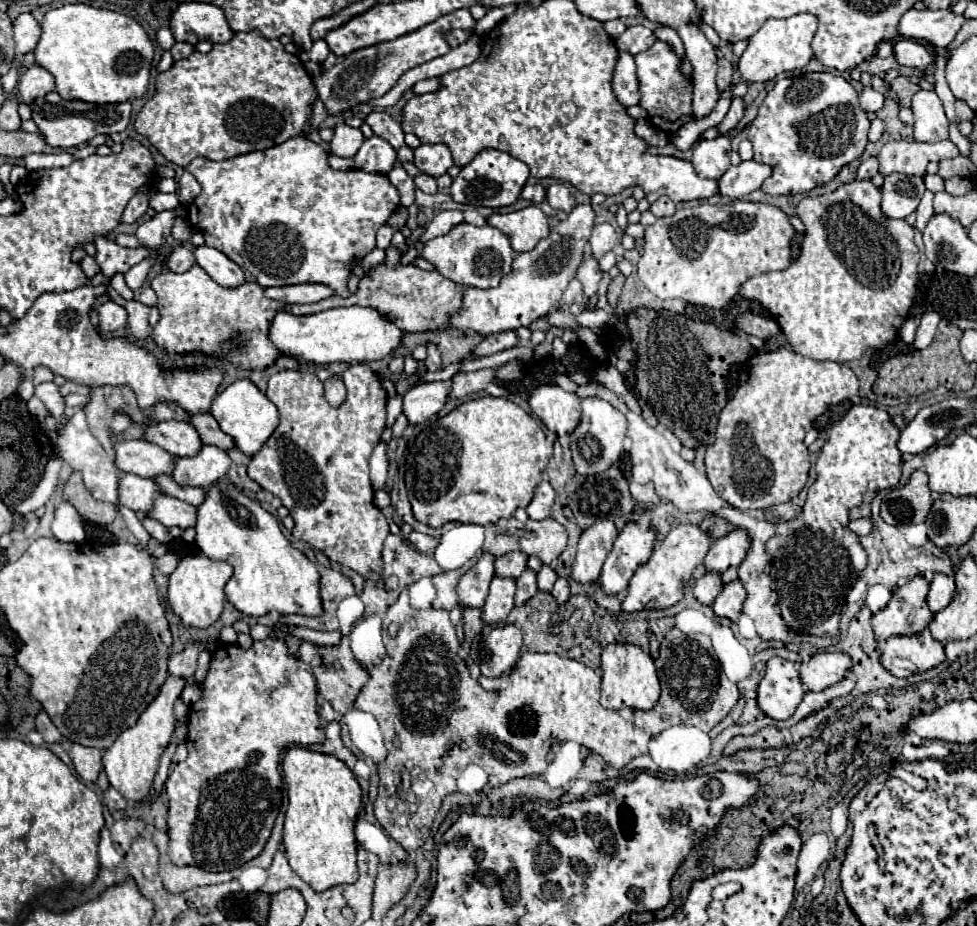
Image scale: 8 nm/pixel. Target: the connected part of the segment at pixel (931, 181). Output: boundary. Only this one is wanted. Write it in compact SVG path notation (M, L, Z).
M893 139L883 145L879 159L879 171L883 175L889 173L905 173L915 175L925 181L925 187L933 193L943 191L943 179L937 175L927 175L927 163L929 161L941 161L947 157L959 155L957 147L951 141L941 143L917 143L907 139Z

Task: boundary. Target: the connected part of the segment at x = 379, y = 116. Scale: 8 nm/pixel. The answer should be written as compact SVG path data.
M371 111L371 113L367 115L365 123L373 129L373 133L375 133L377 137L383 137L383 139L389 141L395 149L399 149L399 147L405 143L405 141L403 141L405 133L403 133L403 129L401 129L401 123L397 123L389 113L385 113L385 111Z

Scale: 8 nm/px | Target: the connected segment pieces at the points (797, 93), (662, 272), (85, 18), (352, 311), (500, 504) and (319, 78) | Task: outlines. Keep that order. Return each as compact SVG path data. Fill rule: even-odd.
M803 73L779 79L775 87L767 93L757 117L749 123L747 129L747 139L753 143L755 151L753 159L769 163L775 169L775 175L771 175L761 189L771 195L803 193L831 181L843 165L861 157L867 145L867 131L869 131L869 119L867 113L859 107L859 93L841 75Z
M731 201L727 205L697 205L677 209L671 217L659 217L645 229L645 245L637 265L637 275L643 285L659 299L685 299L691 305L725 307L745 283L745 279L769 271L783 271L791 263L791 239L795 229L787 215L767 203Z
M71 3L59 9L51 9L43 17L41 29L43 33L35 47L35 59L37 65L45 67L55 77L57 93L63 99L81 99L87 103L121 103L139 99L147 93L149 71L153 61L153 43L143 25L139 25L133 17L111 9Z
M337 307L337 309L313 313L313 315L293 315L287 311L279 311L271 321L269 339L285 357L293 357L297 361L305 361L313 365L353 363L353 361L369 363L375 359L383 359L399 345L401 329L397 329L391 321L387 321L383 315L379 315L375 309L369 309L369 307Z
M479 397L461 403L445 417L429 423L417 435L415 447L407 453L405 483L413 515L429 527L441 527L447 521L487 525L497 523L503 517L511 517L517 507L527 507L533 499L535 487L539 485L541 473L551 455L553 443L547 441L539 423L519 405L495 397Z
M457 9L457 11L443 15L441 19L435 19L433 23L427 23L425 27L419 27L417 31L411 31L409 35L401 35L393 41L383 41L383 43L371 45L371 47L353 51L351 55L347 55L341 63L333 65L331 69L319 71L317 75L313 75L313 83L315 83L319 99L325 103L327 113L337 115L337 113L347 111L353 105L363 103L371 97L381 97L389 89L395 87L395 83L399 81L399 77L405 71L449 53L451 47L445 39L445 33L449 33L451 29L457 29L457 27L459 29L475 27L475 19L471 17L469 9Z

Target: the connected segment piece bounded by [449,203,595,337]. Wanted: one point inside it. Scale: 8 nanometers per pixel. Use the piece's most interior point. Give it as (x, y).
(537, 280)

